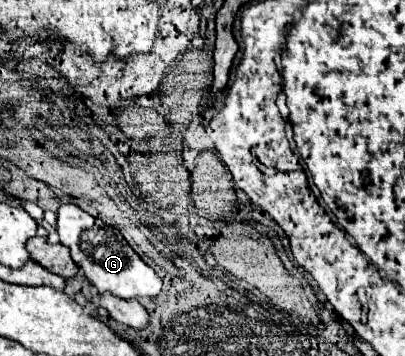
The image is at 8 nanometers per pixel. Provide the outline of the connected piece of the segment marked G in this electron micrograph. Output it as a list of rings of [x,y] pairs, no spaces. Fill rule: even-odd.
[[[62,204],[58,210],[58,224],[56,224],[60,244],[70,248],[72,260],[84,270],[84,276],[96,288],[98,294],[110,292],[116,298],[142,298],[142,296],[158,296],[162,290],[162,278],[150,268],[124,240],[124,236],[104,224],[100,218],[90,216],[88,212],[80,210],[76,204]]]

